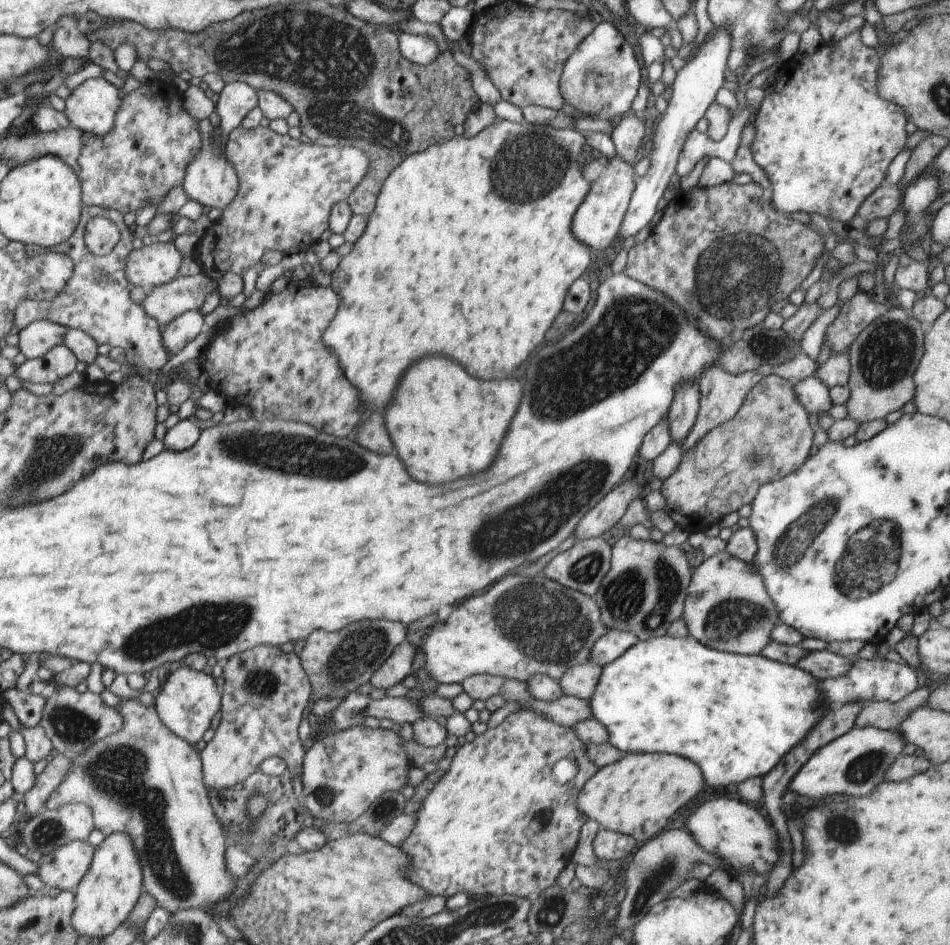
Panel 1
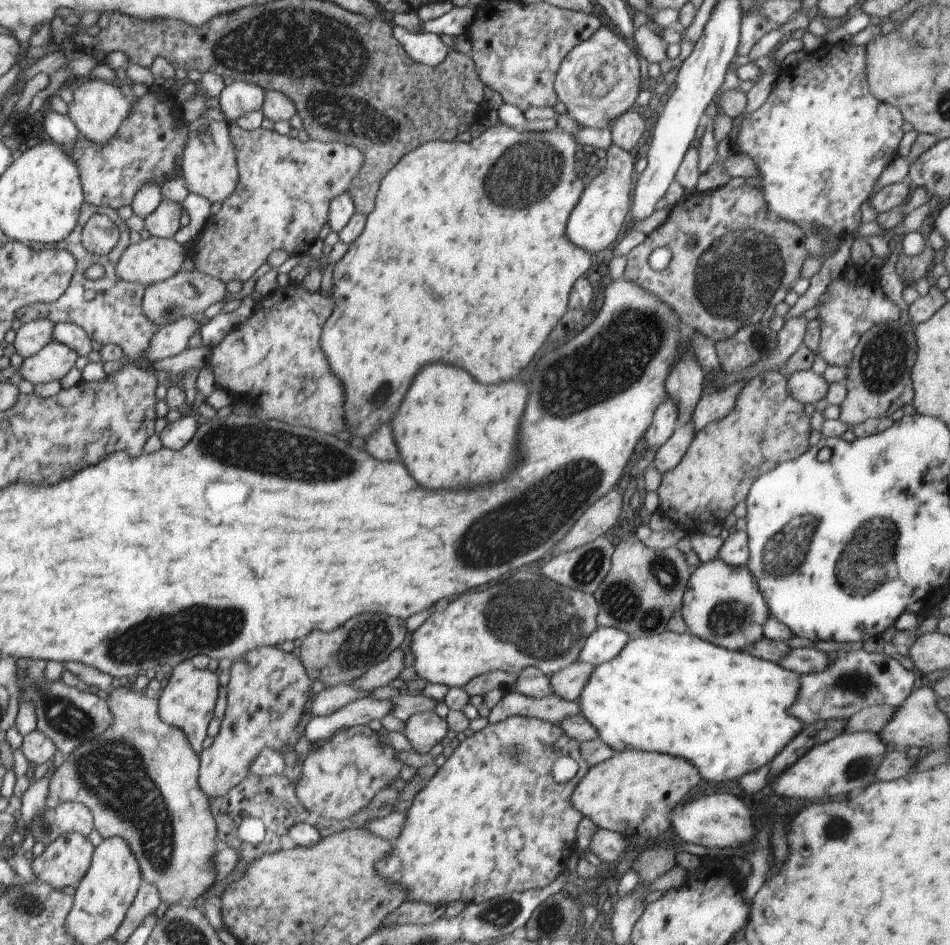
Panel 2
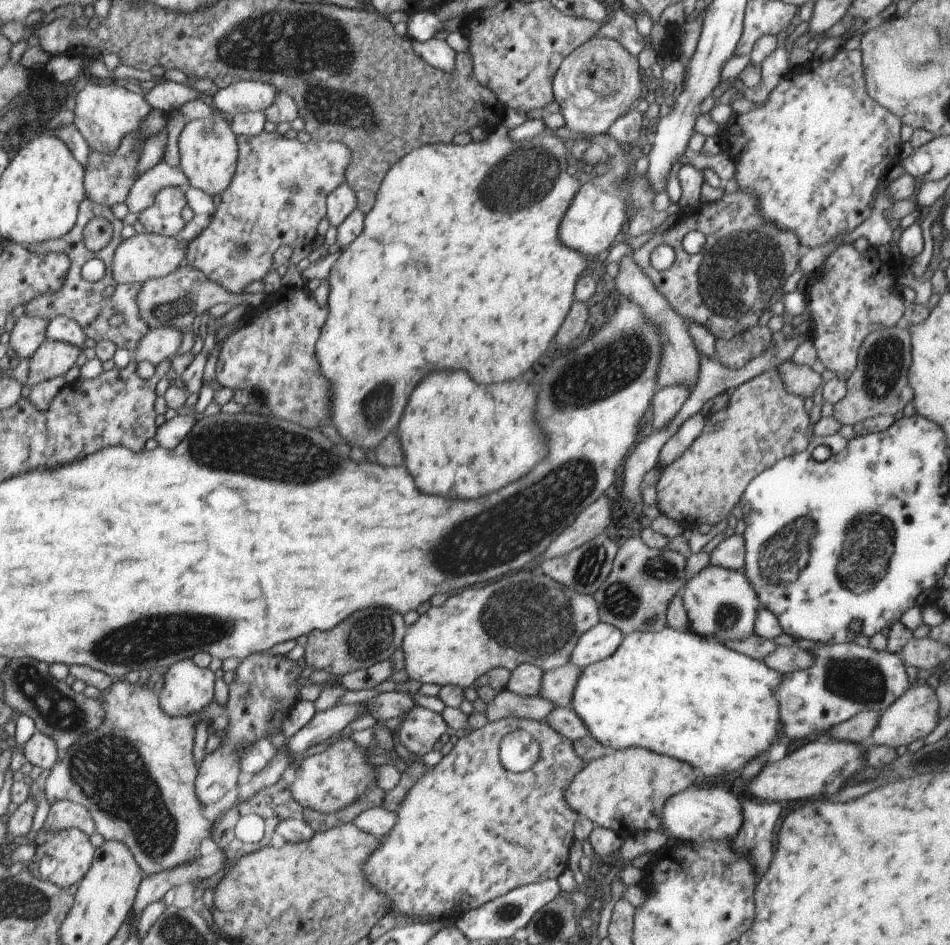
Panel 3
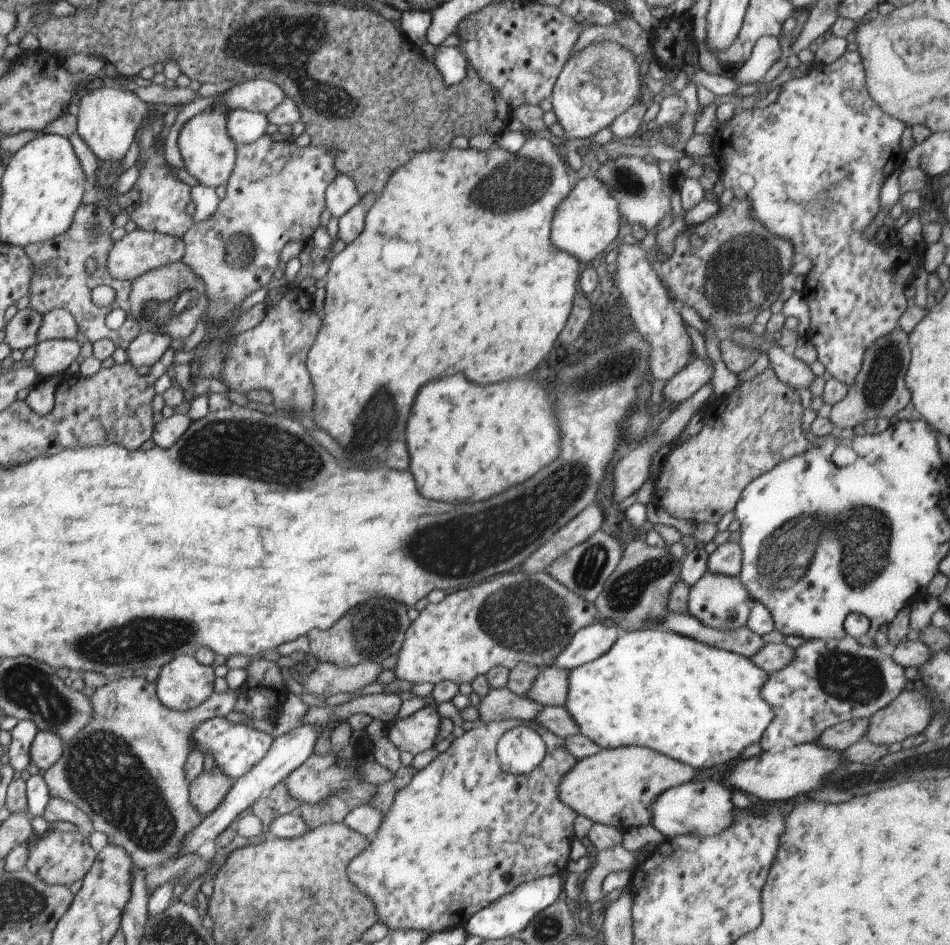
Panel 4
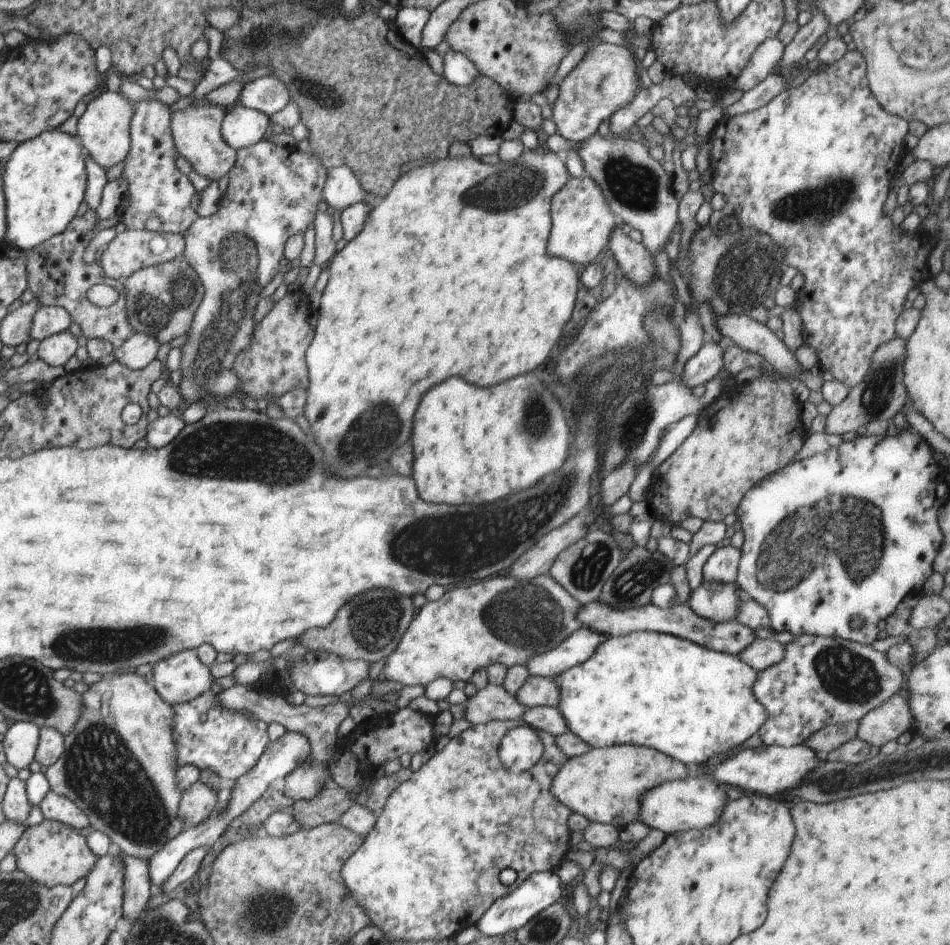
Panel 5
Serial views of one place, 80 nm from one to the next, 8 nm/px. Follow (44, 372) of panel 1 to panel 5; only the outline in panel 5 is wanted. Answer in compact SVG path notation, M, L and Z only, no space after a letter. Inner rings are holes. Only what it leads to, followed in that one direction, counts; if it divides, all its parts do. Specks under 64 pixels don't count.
M68 330L45 338L37 353L48 366L64 368L64 364L76 354L78 347L77 338Z

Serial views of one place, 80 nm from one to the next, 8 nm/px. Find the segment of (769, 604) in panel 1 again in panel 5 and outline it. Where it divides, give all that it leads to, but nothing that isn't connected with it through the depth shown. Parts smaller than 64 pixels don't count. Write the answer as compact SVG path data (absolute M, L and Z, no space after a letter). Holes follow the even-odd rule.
M702 581L689 596L690 608L715 623L734 622L741 604L736 583Z

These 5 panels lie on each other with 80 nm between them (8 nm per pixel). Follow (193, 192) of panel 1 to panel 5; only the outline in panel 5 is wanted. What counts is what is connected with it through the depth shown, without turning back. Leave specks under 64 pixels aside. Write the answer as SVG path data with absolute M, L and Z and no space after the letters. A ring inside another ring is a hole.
M195 102L172 117L173 140L176 149L192 165L193 171L209 181L220 180L229 174L237 159L222 136L221 128L227 108L207 102Z

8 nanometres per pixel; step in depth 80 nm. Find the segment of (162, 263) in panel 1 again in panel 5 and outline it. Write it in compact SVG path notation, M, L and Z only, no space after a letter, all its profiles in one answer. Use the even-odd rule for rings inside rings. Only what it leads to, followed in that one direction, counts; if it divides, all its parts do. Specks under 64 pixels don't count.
M128 229L109 242L108 248L102 250L100 260L105 269L106 276L113 279L128 279L136 271L143 268L156 266L172 258L177 258L178 254L184 250L185 236L176 233L159 233L156 231L145 231L144 229Z

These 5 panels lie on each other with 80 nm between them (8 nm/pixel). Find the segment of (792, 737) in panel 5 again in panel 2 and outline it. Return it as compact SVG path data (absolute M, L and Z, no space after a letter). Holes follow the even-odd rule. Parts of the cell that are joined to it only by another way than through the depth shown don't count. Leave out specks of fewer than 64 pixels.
M864 649L852 652L829 654L831 664L819 673L801 675L801 687L797 702L789 708L789 713L804 724L818 720L849 719L854 713L866 707L887 704L900 706L917 684L911 670L884 653L868 653Z

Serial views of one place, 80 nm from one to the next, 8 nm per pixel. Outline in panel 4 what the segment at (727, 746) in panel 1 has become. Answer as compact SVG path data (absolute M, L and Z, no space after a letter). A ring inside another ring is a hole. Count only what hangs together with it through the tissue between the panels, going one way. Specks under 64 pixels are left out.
M666 625L658 626L655 629L625 632L610 648L607 653L592 662L583 664L578 668L572 669L569 676L569 691L567 694L566 708L570 716L574 718L580 727L581 734L587 736L595 742L601 749L615 749L638 745L648 747L660 754L669 756L677 761L689 764L692 768L712 768L720 766L722 762L738 761L737 756L753 744L760 744L762 735L766 728L774 720L775 712L761 695L761 689L769 679L770 674L764 669L758 668L757 664L744 655L727 651L726 649L716 648L714 645L704 644L702 641L678 634L670 630Z

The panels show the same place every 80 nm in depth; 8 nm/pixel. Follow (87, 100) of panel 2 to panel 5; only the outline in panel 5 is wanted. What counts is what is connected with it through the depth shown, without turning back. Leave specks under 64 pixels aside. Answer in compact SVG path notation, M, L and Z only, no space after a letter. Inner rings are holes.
M106 90L88 102L86 111L77 123L77 139L84 146L90 158L94 159L106 170L118 162L122 162L129 154L131 147L131 120L135 103L123 93Z

